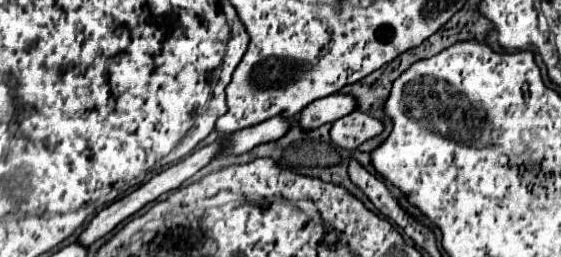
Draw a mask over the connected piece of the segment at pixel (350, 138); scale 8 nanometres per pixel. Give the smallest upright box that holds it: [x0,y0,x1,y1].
[331,111,385,149]

